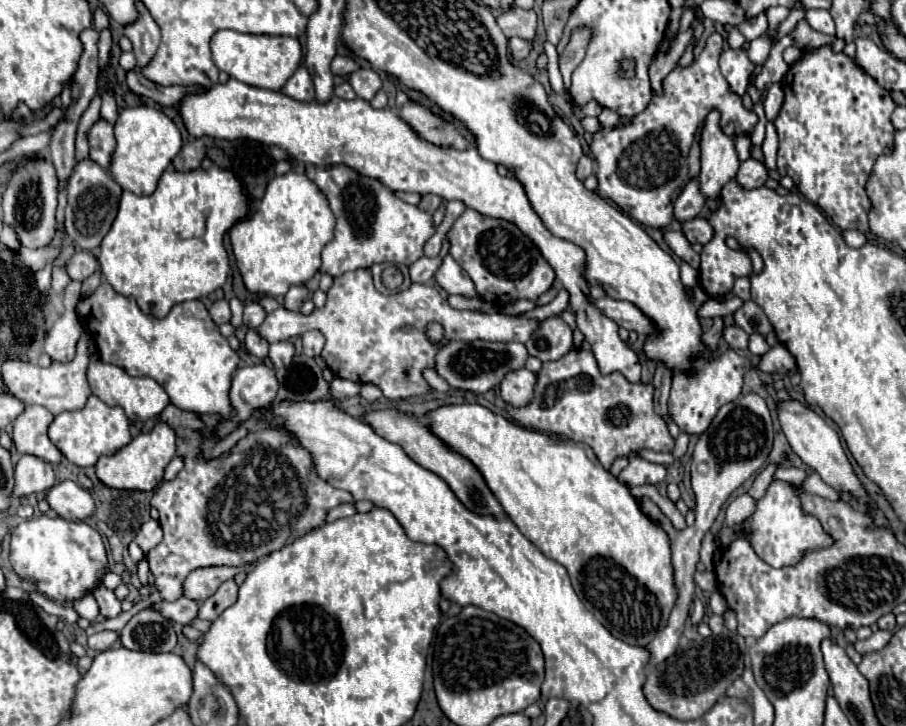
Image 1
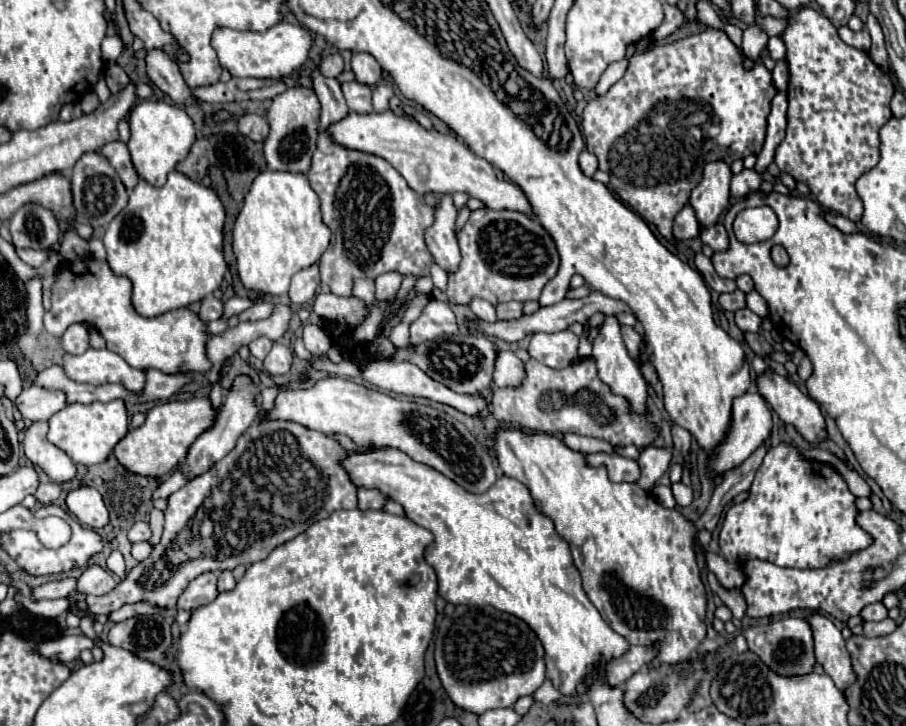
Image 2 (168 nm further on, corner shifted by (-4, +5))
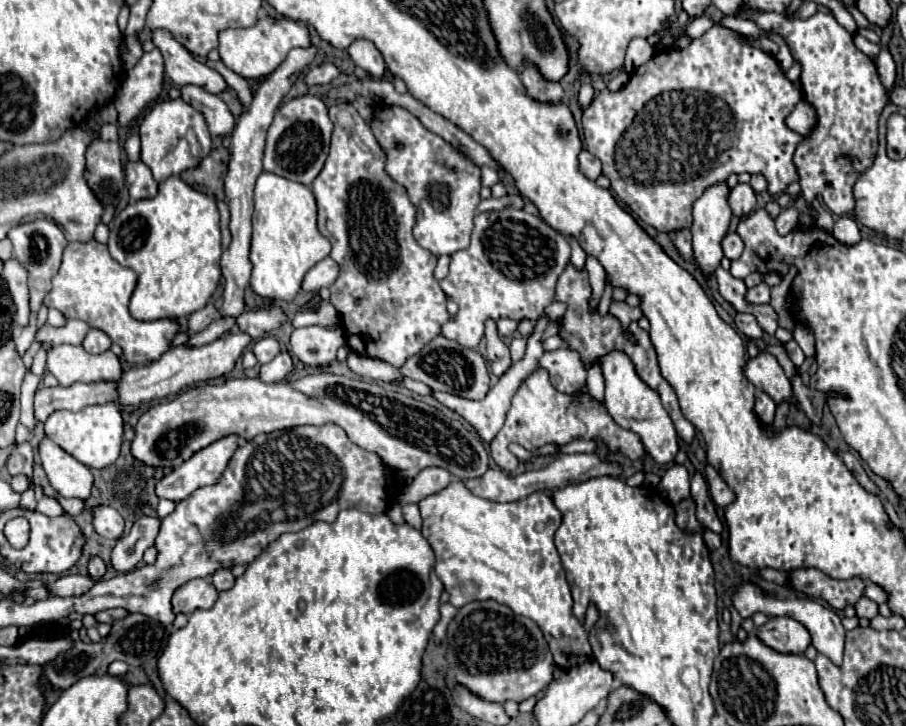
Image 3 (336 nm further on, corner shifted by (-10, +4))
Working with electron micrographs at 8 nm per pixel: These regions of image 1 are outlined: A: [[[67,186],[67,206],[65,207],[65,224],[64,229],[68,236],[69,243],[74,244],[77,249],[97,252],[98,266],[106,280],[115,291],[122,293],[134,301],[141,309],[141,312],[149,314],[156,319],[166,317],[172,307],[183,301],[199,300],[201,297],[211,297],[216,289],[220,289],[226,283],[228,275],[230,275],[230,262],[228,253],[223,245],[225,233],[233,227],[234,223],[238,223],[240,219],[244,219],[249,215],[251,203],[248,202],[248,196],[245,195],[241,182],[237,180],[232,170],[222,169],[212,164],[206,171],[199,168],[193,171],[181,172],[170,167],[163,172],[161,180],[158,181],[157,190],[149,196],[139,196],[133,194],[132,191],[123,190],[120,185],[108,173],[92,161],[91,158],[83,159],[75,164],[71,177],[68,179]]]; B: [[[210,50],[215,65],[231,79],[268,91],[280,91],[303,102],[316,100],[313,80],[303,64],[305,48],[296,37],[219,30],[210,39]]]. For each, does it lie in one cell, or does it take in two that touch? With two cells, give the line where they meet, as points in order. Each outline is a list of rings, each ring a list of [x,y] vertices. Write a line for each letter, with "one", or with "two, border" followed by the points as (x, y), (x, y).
A: two, border (124, 190), (121, 194), (116, 214), (102, 238), (98, 251)
B: two, border (302, 62), (286, 79), (280, 90)

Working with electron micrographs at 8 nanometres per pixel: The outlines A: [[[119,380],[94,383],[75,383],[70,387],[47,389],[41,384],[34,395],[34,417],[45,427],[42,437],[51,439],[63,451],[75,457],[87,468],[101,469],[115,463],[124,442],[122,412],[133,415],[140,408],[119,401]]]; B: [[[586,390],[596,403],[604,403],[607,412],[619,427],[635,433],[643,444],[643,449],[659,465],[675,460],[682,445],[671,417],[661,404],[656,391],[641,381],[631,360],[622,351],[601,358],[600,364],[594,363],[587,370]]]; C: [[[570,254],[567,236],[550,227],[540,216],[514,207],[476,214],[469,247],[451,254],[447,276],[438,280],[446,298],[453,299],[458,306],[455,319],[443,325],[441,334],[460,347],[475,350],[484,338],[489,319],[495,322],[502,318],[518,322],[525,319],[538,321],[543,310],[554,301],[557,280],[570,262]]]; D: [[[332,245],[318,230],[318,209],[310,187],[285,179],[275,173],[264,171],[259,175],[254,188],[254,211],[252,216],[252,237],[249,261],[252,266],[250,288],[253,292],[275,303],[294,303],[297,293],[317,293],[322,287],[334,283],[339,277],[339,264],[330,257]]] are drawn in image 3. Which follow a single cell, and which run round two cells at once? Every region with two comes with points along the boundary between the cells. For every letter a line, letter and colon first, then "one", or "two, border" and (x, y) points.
A: two, border (122, 411), (112, 402), (90, 404), (76, 411), (59, 408), (54, 410), (42, 424)
B: two, border (600, 364), (603, 383), (604, 402)
C: one
D: two, border (329, 256), (319, 260), (304, 275), (301, 282), (302, 290)

